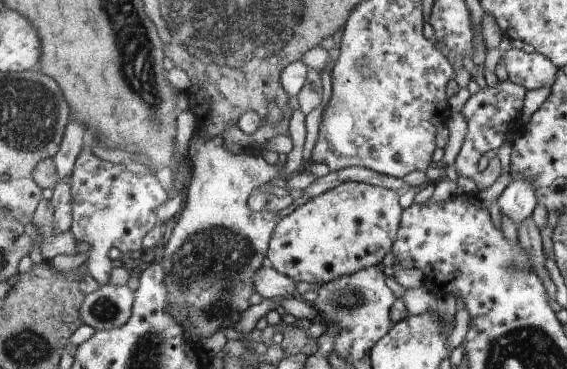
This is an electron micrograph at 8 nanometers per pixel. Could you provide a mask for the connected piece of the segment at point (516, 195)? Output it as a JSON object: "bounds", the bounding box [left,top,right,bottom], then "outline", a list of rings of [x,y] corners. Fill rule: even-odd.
{"bounds":[498,179,539,227],"outline":[[[515,179],[505,188],[498,203],[506,215],[519,227],[534,215],[539,203],[537,189],[529,179]]]}

